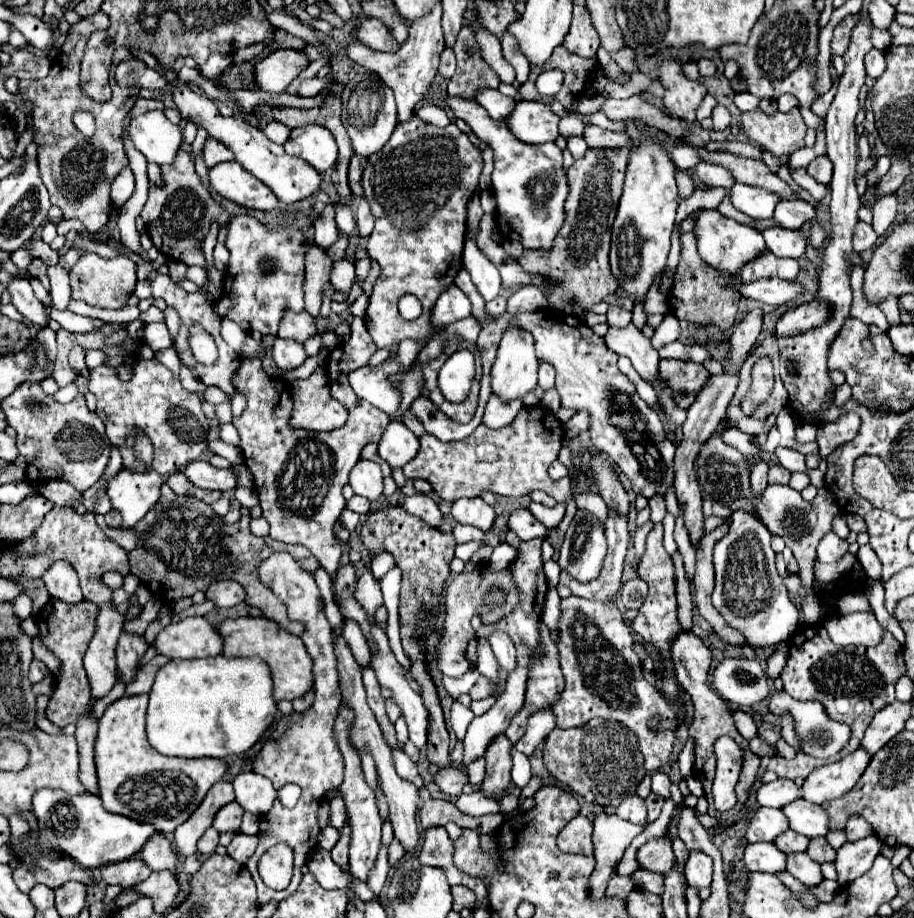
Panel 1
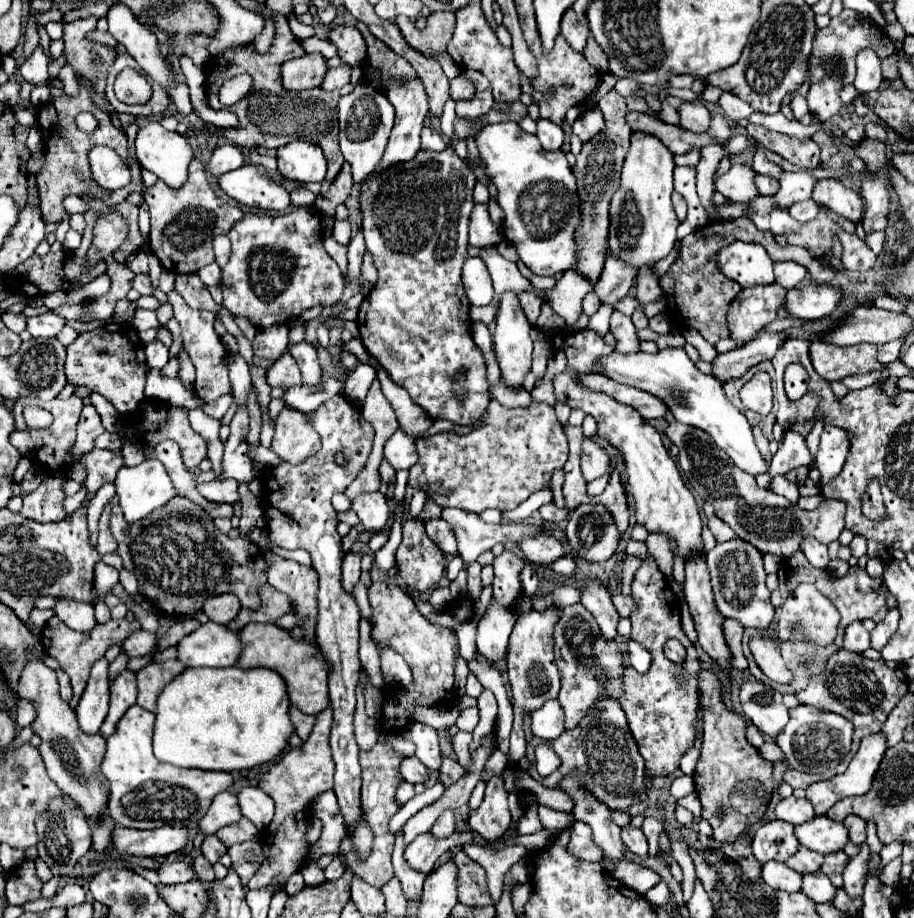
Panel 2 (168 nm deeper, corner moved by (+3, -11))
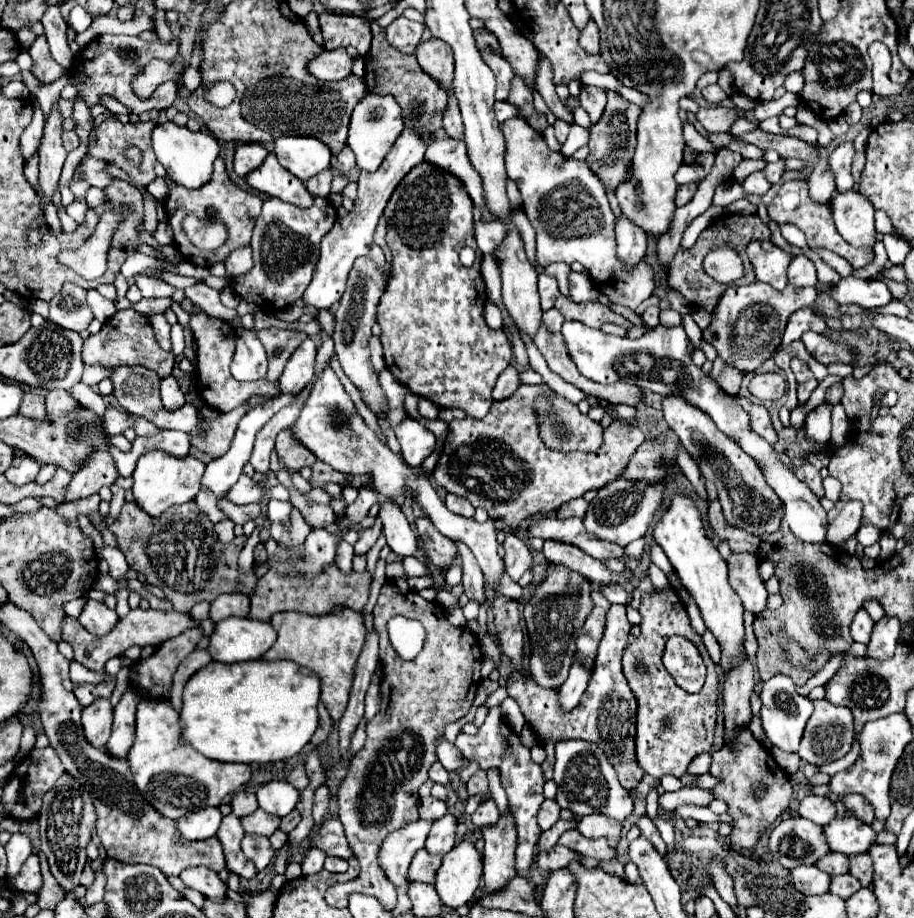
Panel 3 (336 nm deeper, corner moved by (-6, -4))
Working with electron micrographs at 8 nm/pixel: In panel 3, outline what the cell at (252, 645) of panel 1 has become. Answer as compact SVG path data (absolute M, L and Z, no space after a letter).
M351 609L329 615L277 613L271 617L271 625L277 631L277 641L263 655L263 659L291 659L315 671L321 681L321 701L325 703L329 715L339 721L345 713L353 683L353 669L365 643L365 627L361 613Z

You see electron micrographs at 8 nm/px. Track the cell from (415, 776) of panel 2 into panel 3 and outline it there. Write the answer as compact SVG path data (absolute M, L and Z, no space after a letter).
M435 761L435 763L431 765L431 769L429 769L429 779L431 779L431 781L435 781L435 783L445 785L445 783L449 781L449 773L441 767L441 763L439 763L439 761Z

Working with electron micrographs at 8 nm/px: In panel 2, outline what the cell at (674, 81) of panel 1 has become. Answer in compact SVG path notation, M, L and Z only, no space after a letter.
M686 102L678 108L680 126L690 132L706 132L710 128L710 112L700 102Z

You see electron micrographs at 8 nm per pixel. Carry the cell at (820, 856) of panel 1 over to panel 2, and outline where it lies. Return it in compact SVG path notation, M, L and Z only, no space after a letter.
M844 852L840 854L826 854L824 856L824 866L822 866L822 872L832 880L832 884L836 888L842 888L844 886L844 880L842 880L842 872L848 864L848 856Z

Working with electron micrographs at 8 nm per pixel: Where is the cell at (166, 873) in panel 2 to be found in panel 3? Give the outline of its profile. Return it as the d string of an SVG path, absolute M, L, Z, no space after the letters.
M189 867L179 877L187 887L191 887L211 899L221 899L227 893L225 883L221 883L217 873L209 871L207 867Z

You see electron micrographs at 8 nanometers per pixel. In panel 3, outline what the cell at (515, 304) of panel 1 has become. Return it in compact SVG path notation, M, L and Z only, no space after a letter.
M545 273L539 275L539 295L541 295L541 309L547 311L555 305L555 299L559 297L557 281Z

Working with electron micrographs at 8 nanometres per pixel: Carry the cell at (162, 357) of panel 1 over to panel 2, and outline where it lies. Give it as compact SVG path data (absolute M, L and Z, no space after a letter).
M160 340L146 344L146 362L150 368L164 368L168 364L168 348Z

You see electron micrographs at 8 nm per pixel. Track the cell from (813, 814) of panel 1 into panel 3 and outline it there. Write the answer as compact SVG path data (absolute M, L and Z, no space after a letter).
M835 817L833 823L823 827L823 835L829 849L843 855L867 853L875 841L875 831L857 817Z

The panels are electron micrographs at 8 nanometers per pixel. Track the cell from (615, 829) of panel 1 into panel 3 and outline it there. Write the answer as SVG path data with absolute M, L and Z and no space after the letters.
M569 739L569 741L559 741L555 745L555 777L553 781L557 783L559 791L555 801L563 809L571 809L575 815L583 817L587 813L603 813L611 819L617 819L623 823L631 811L633 811L633 801L629 793L621 787L617 781L613 765L607 761L603 751L593 745L585 743L581 739Z

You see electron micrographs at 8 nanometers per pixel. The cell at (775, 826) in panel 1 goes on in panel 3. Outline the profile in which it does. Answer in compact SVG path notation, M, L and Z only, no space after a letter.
M803 817L783 819L769 835L769 849L787 869L797 865L813 865L829 853L823 829Z

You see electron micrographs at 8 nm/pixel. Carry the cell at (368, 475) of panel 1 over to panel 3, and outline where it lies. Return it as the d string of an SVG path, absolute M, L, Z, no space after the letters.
M387 499L381 503L379 519L383 523L383 533L387 537L387 545L401 557L415 555L417 535L415 535L415 531L411 531L409 521L405 519L401 507L395 501Z

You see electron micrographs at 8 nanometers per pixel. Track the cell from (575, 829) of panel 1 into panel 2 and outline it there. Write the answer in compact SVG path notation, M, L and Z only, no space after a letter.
M584 822L572 824L568 850L570 850L570 854L576 854L578 858L582 858L586 862L600 862L600 858L602 858L602 848L596 846L596 842L592 838L592 828Z

